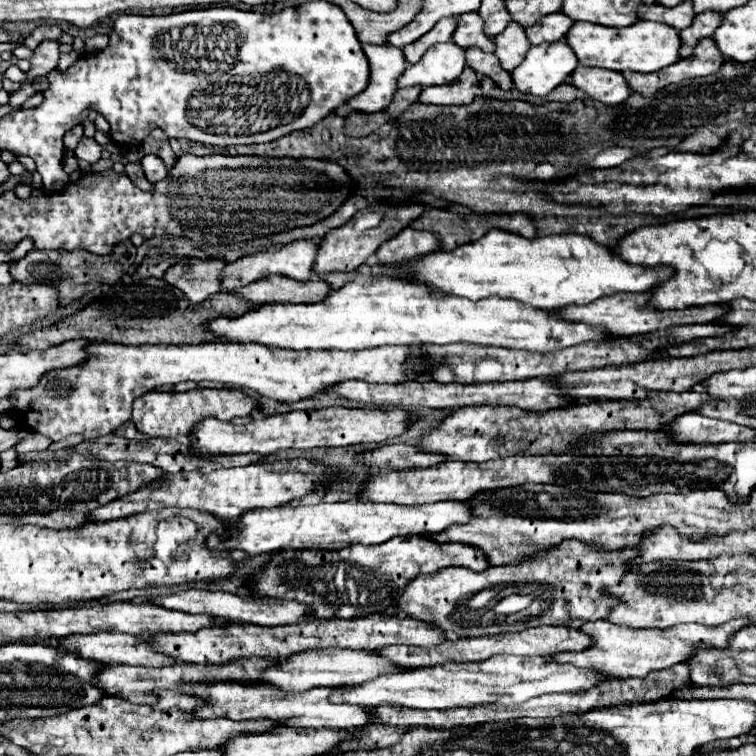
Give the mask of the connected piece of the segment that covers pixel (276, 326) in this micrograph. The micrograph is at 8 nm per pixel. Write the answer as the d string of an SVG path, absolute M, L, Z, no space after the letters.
M359 276L353 282L345 284L339 290L331 290L321 302L313 304L261 304L247 312L247 316L237 316L235 320L219 318L211 320L211 332L215 332L217 342L237 342L237 344L267 344L269 348L315 348L315 350L363 350L389 344L453 344L453 342L471 342L481 346L501 346L501 348L521 348L533 352L551 352L561 350L573 344L589 340L605 340L607 334L599 328L589 328L587 324L571 324L551 312L539 308L529 308L515 300L503 300L497 296L483 300L467 300L459 296L431 298L427 288L407 280L395 280L389 276Z

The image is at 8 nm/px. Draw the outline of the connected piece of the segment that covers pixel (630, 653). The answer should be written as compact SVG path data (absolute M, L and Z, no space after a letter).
M607 620L585 622L581 628L587 636L595 636L595 644L587 648L587 652L561 652L559 656L547 656L547 660L557 660L557 664L575 664L577 668L599 668L599 672L611 672L613 678L645 678L651 670L665 670L677 662L685 662L693 648L725 648L727 640L733 632L747 626L747 620L731 620L721 624L719 628L707 628L701 624L679 624L671 628L647 628L647 630L631 630L625 626L615 626Z

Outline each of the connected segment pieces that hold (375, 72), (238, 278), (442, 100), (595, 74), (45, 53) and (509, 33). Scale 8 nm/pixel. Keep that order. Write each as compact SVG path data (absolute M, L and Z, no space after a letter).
M363 46L369 60L371 78L369 86L347 104L359 112L379 112L391 104L391 96L397 92L397 80L407 68L407 60L401 48L395 46Z
M301 238L301 240L295 240L295 242L289 242L277 250L271 250L271 252L257 252L257 254L249 254L249 256L243 256L231 264L225 266L223 270L223 290L233 290L233 288L241 288L241 286L247 286L255 280L261 280L263 276L271 276L271 274L281 274L281 276L289 276L293 280L309 280L313 276L313 262L315 262L315 256L317 256L317 250L319 250L319 244L311 238Z
M465 68L463 74L445 86L429 86L423 88L419 100L425 104L471 104L479 90L479 76Z
M579 64L569 82L603 104L621 104L631 94L631 88L627 88L623 74L607 72L605 68L583 68Z
M45 40L35 48L33 58L31 58L31 70L27 72L29 82L33 82L39 76L49 74L57 66L57 60L59 60L59 54L61 54L59 46L61 44L57 40Z
M511 22L499 36L495 36L495 44L497 44L495 56L499 58L503 70L507 72L515 70L531 48L531 42L525 36L525 28L519 28L519 24L515 22Z

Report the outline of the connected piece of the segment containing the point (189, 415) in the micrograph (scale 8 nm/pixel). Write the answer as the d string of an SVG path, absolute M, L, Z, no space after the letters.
M199 388L191 392L147 392L145 396L139 396L133 404L133 424L139 432L147 436L159 436L159 438L175 438L175 436L187 436L191 428L201 422L205 416L215 416L219 420L233 420L239 416L249 416L251 410L257 408L257 400L249 398L241 390L235 388Z

